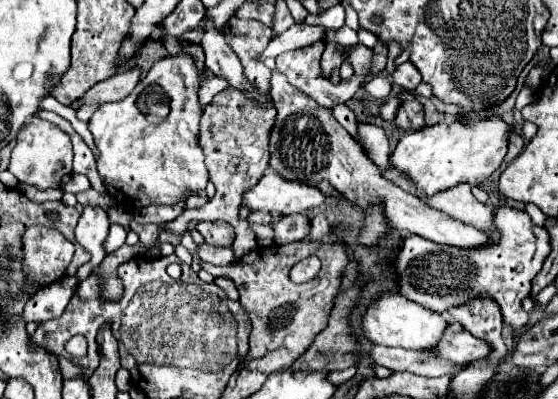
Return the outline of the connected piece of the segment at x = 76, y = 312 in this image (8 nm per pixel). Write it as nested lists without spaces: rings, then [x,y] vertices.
[[[97,271],[89,273],[89,277],[77,287],[77,291],[73,293],[73,297],[71,297],[71,301],[69,301],[65,313],[63,313],[59,319],[41,323],[41,325],[37,327],[37,331],[33,333],[31,339],[33,339],[39,347],[45,347],[45,349],[53,351],[55,355],[67,357],[67,359],[73,361],[73,357],[65,351],[65,343],[67,343],[73,335],[81,335],[81,333],[83,333],[85,337],[89,337],[89,361],[87,361],[85,365],[81,365],[81,367],[89,367],[89,369],[93,371],[93,369],[99,365],[99,361],[97,361],[97,345],[95,345],[97,331],[99,331],[99,327],[103,325],[103,321],[111,321],[111,329],[115,331],[115,325],[119,325],[119,321],[121,321],[121,311],[123,311],[123,307],[113,307],[111,301],[107,301],[107,299],[101,297],[101,277],[97,275]]]

